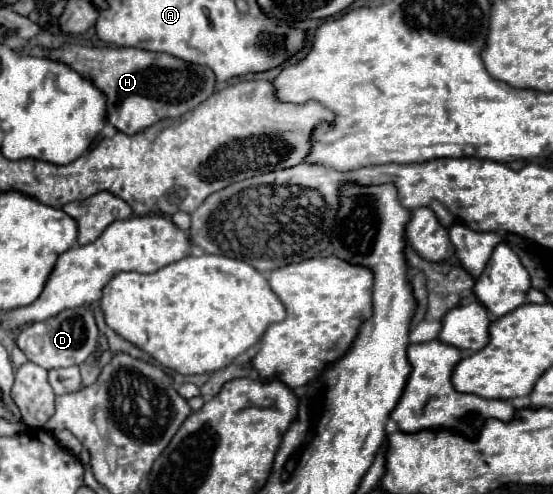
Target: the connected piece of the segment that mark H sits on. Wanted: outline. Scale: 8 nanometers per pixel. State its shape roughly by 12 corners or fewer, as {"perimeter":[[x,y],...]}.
{"perimeter":[[63,45],[135,135],[215,93],[209,67],[135,47]]}

